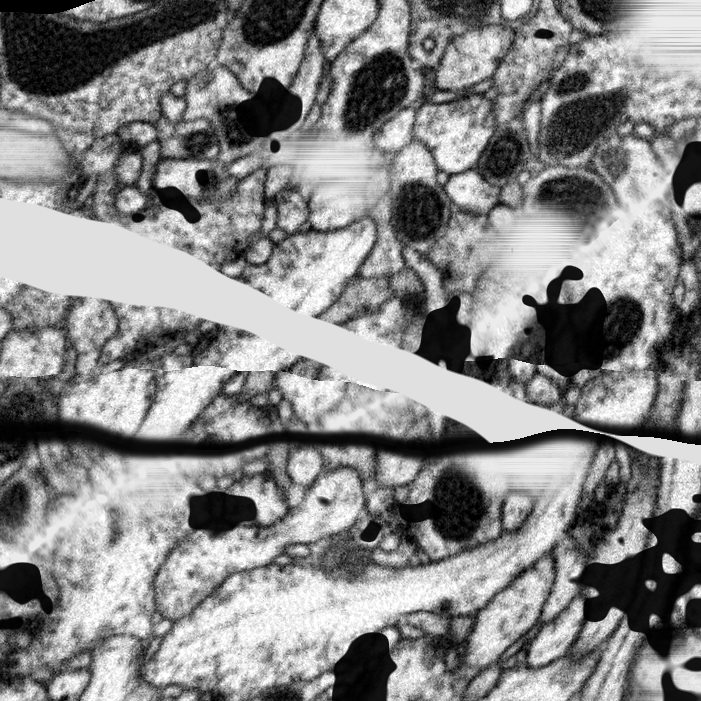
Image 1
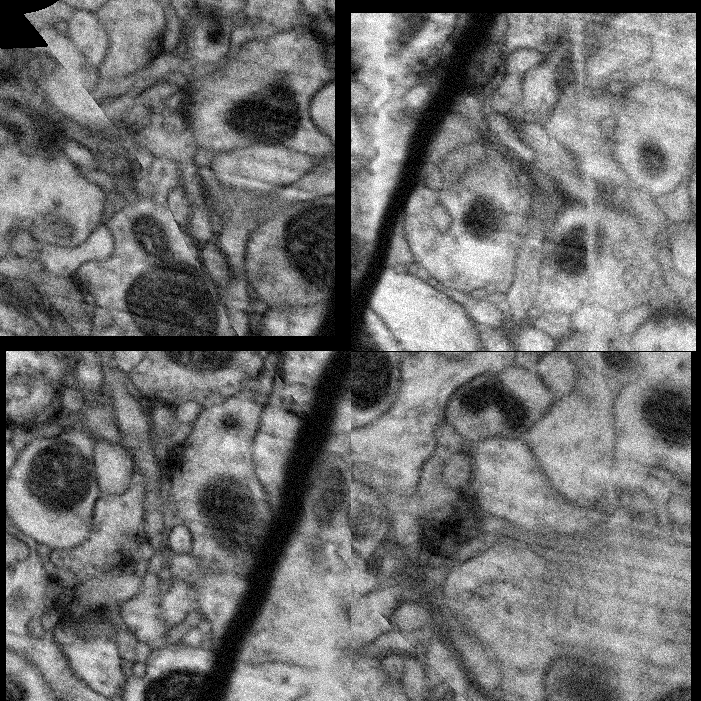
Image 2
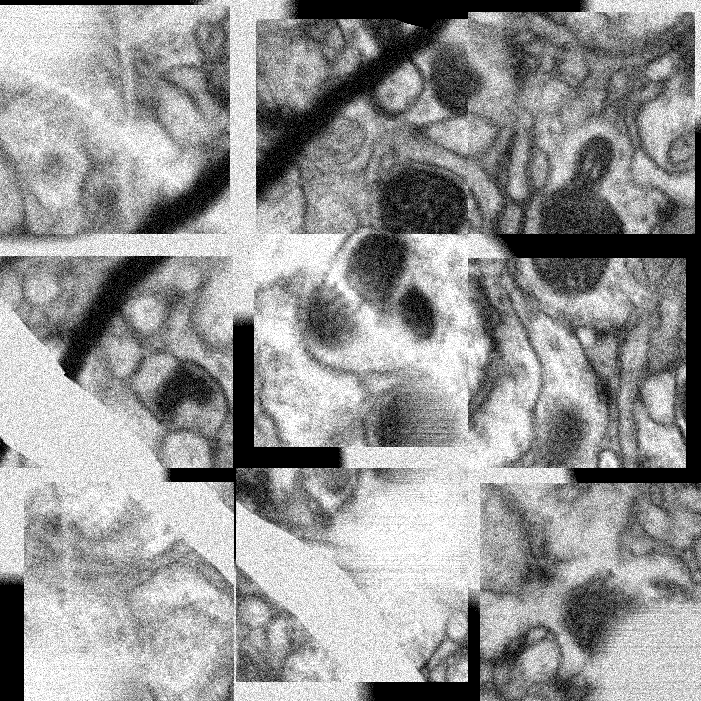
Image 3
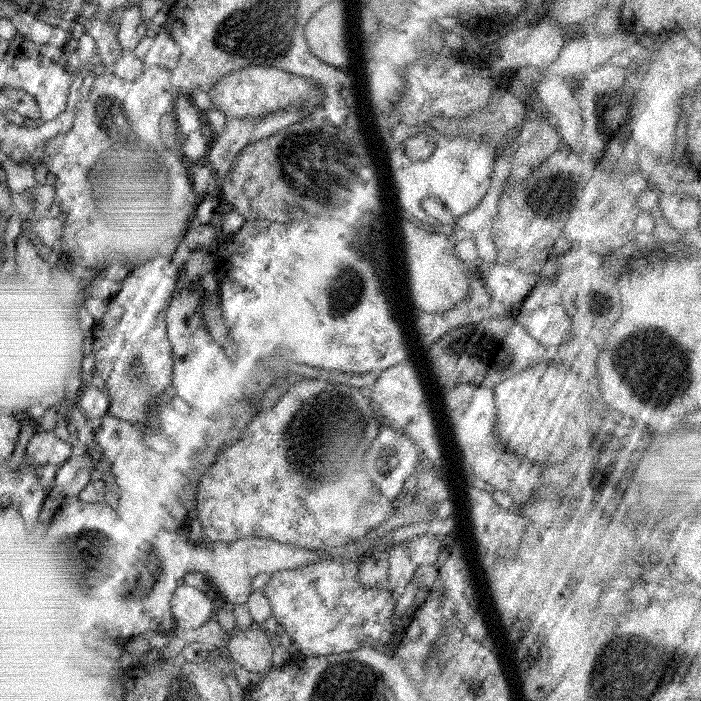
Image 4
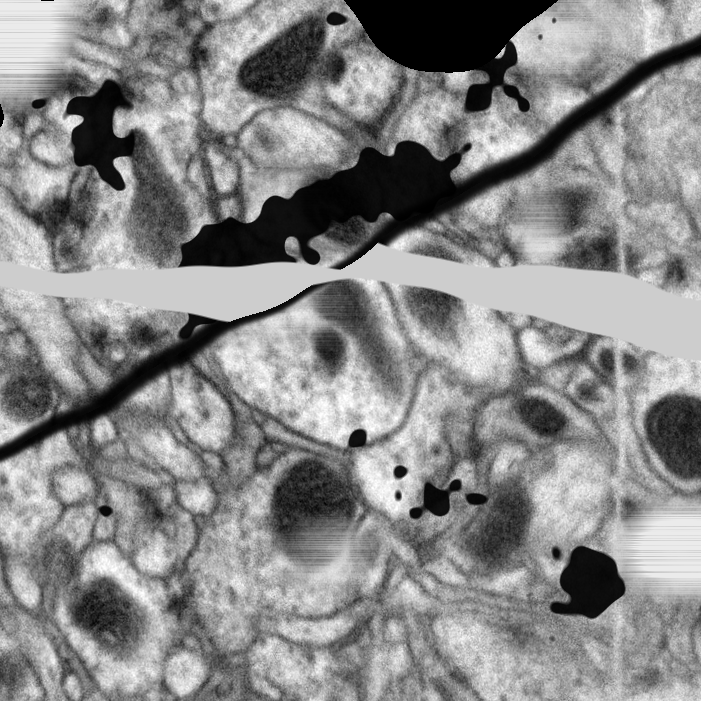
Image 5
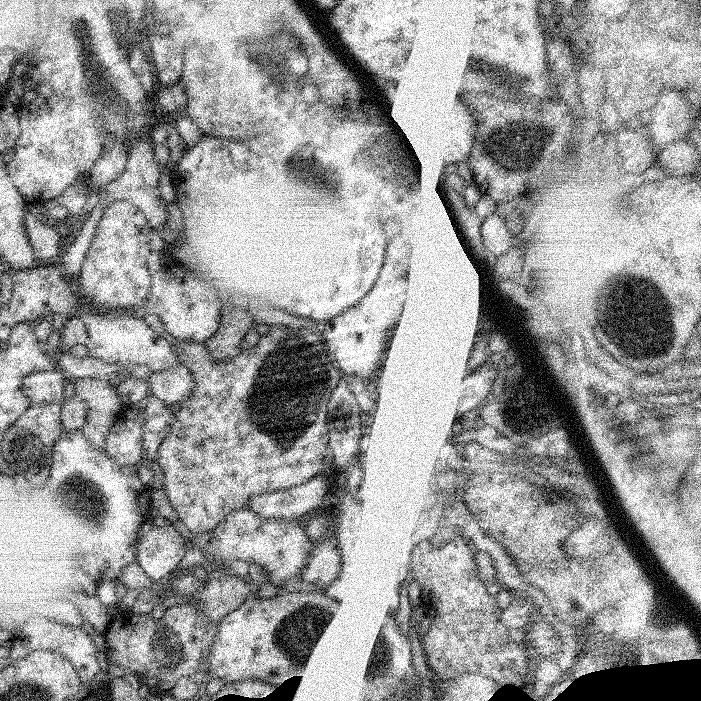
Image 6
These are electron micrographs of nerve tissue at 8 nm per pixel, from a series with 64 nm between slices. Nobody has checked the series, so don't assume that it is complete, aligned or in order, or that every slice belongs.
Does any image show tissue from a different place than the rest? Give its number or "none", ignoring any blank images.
1

